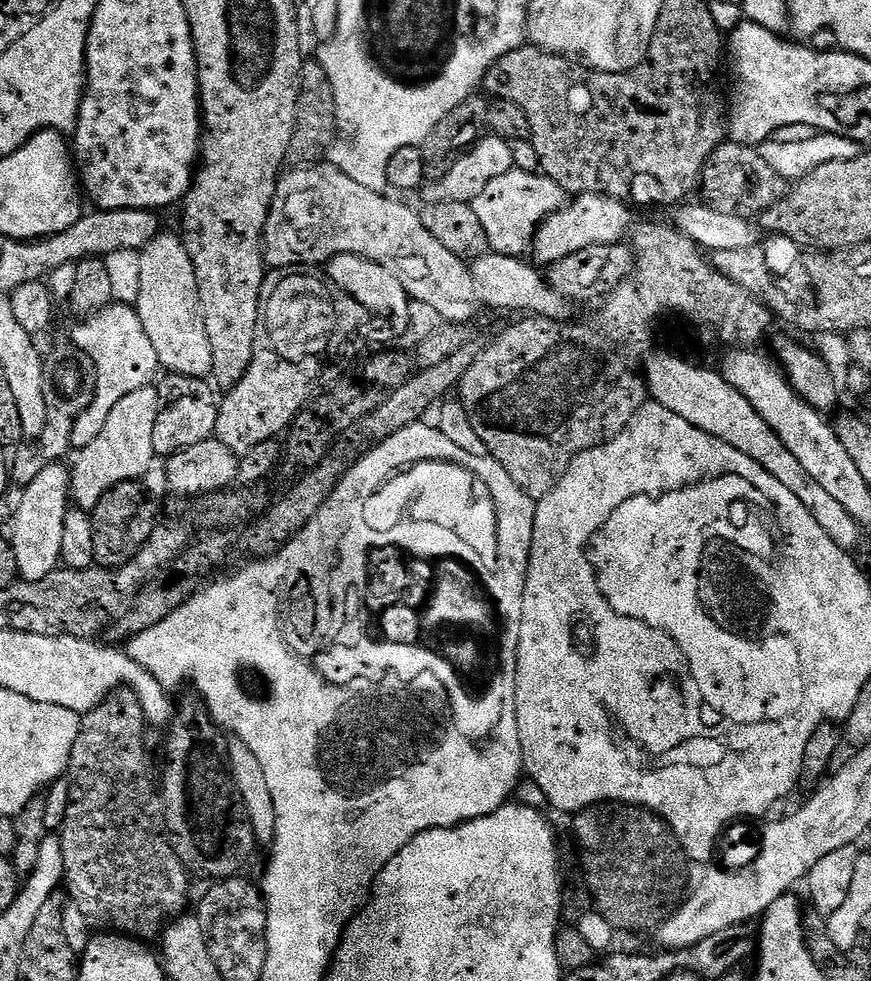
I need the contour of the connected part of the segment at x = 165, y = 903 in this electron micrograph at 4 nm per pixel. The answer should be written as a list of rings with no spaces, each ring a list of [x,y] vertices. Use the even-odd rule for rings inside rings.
[[[120,690],[115,695],[107,696],[101,702],[99,708],[90,710],[80,721],[78,738],[72,747],[72,753],[68,759],[68,771],[66,781],[68,780],[68,805],[64,808],[64,829],[58,832],[62,842],[62,858],[64,859],[64,884],[66,885],[67,895],[71,903],[86,914],[89,925],[93,929],[103,930],[108,934],[119,934],[121,936],[130,936],[141,942],[152,942],[163,933],[166,925],[175,920],[177,916],[185,911],[188,904],[188,879],[190,873],[185,868],[178,854],[172,849],[172,841],[164,826],[164,813],[162,811],[161,801],[154,793],[148,789],[148,756],[144,753],[144,728],[146,721],[144,711],[138,702],[138,698],[133,692]]]

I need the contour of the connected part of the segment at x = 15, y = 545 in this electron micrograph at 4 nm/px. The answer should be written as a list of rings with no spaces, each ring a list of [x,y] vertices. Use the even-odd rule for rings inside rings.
[[[57,462],[46,466],[34,482],[22,489],[20,505],[16,508],[16,517],[12,520],[10,539],[14,558],[18,562],[19,579],[30,583],[46,578],[46,574],[56,571],[60,564],[62,550],[62,522],[66,522],[66,514],[70,507],[72,491],[72,474],[69,465]]]

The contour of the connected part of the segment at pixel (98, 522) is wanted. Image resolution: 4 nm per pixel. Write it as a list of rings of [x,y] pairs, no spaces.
[[[127,480],[118,482],[98,502],[96,508],[91,509],[90,515],[94,522],[94,558],[96,564],[102,568],[121,568],[126,566],[146,546],[150,534],[155,530],[158,517],[156,517],[156,504],[148,497],[140,480]]]

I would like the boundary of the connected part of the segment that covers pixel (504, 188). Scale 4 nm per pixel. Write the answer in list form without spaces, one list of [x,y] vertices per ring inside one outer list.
[[[520,166],[513,167],[512,171],[502,174],[502,178],[494,178],[494,182],[471,202],[474,214],[482,221],[482,230],[486,230],[488,247],[493,253],[527,257],[533,251],[532,240],[541,222],[565,207],[566,193],[562,186],[548,176],[533,172],[523,172]]]

